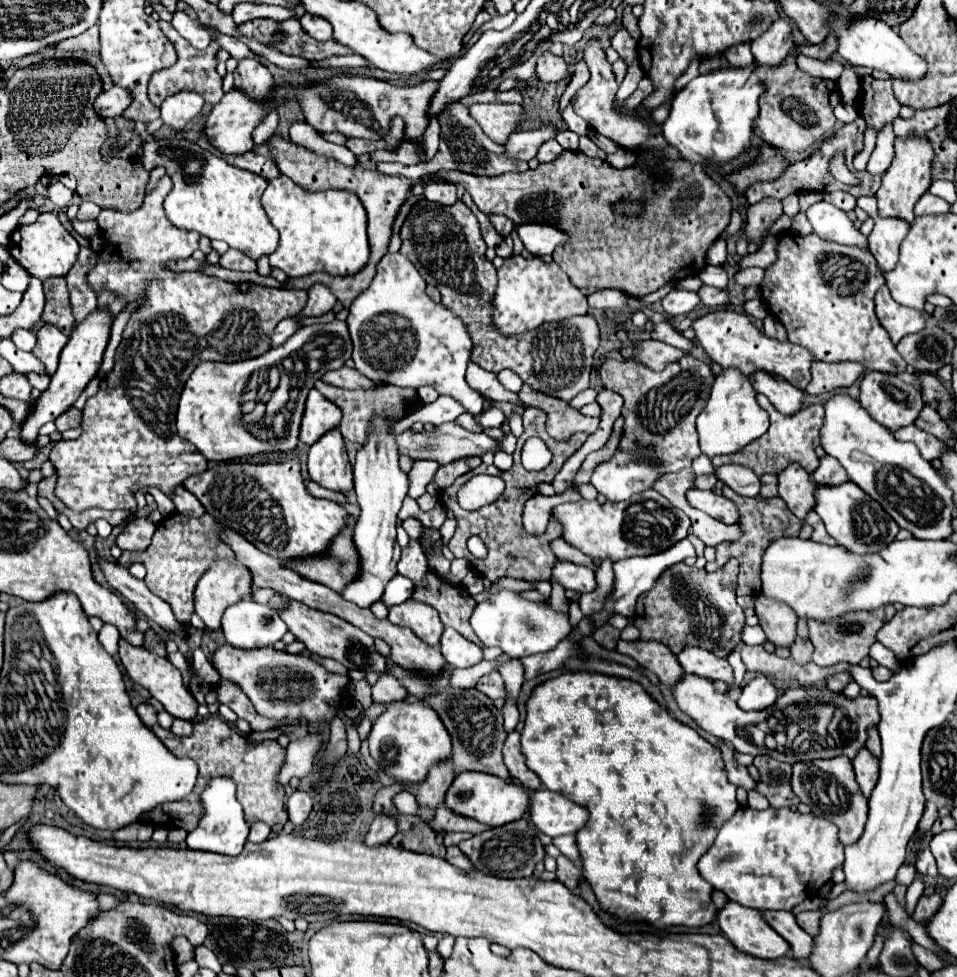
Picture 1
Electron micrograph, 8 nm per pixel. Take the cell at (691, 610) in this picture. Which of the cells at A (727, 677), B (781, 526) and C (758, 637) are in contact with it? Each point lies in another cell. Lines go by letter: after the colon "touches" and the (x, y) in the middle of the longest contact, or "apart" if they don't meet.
A: touches (703, 649)
B: touches (723, 566)
C: touches (741, 634)

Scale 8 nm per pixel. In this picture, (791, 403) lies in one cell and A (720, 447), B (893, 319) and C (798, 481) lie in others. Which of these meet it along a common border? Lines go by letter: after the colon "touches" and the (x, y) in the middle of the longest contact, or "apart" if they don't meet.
A: touches (752, 385)
B: apart
C: apart

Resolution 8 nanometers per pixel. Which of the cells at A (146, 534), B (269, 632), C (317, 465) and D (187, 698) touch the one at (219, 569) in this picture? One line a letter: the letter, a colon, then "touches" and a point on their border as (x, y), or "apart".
A: apart
B: touches (228, 607)
C: apart
D: apart

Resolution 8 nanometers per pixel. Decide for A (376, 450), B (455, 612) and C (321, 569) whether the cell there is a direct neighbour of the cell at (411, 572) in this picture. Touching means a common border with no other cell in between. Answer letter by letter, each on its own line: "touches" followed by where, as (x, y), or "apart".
A: touches (398, 561)
B: touches (425, 580)
C: apart

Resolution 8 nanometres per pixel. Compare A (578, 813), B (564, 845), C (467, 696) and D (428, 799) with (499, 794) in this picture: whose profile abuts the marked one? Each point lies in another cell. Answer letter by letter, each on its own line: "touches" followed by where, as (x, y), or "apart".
A: touches (529, 804)
B: apart
C: touches (486, 773)
D: touches (447, 788)

